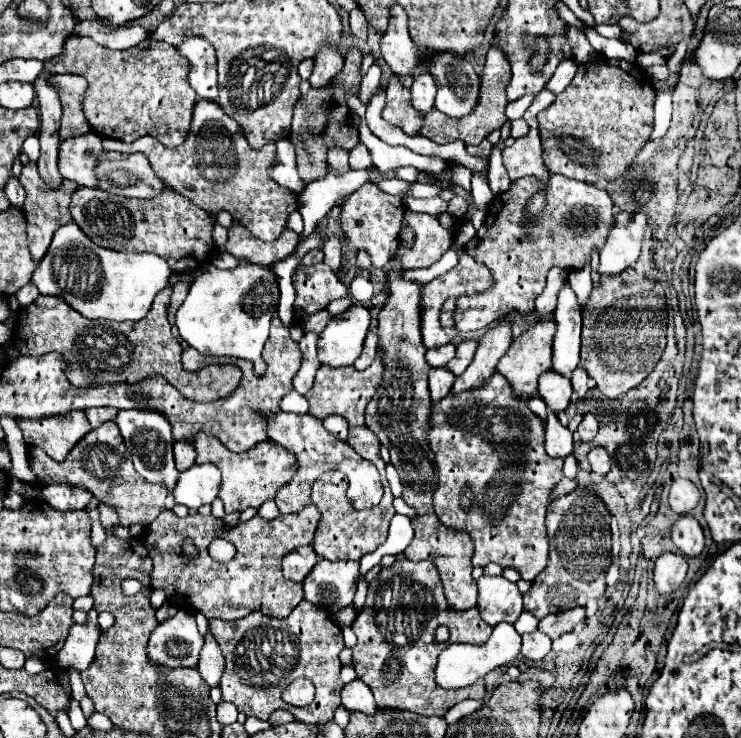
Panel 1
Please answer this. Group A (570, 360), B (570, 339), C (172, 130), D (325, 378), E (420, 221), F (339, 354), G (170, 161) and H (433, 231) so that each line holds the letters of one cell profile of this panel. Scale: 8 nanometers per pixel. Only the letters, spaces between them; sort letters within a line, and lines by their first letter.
A B
C
D
E H
F
G

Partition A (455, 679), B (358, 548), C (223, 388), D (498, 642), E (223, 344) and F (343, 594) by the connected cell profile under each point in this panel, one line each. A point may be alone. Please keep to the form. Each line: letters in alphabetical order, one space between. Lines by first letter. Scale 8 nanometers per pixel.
A D
B
C
E
F

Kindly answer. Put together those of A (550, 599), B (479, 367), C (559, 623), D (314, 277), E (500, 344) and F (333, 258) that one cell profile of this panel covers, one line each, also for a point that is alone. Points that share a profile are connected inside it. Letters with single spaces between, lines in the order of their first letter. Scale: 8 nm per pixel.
A
B E
C
D
F

